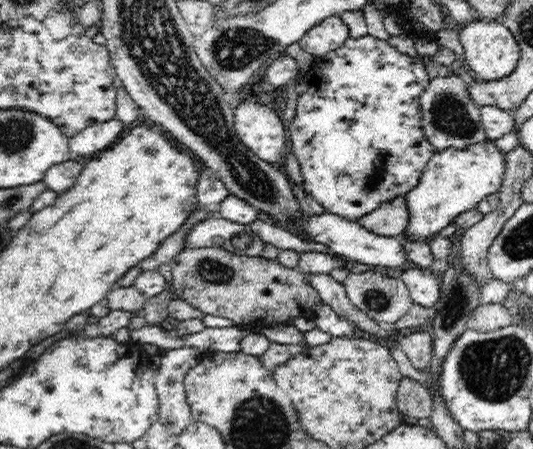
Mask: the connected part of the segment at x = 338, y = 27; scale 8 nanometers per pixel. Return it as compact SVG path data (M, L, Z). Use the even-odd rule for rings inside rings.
M333 16L315 25L311 31L307 31L298 43L303 51L319 58L343 45L347 39L350 39L349 27L339 16Z

